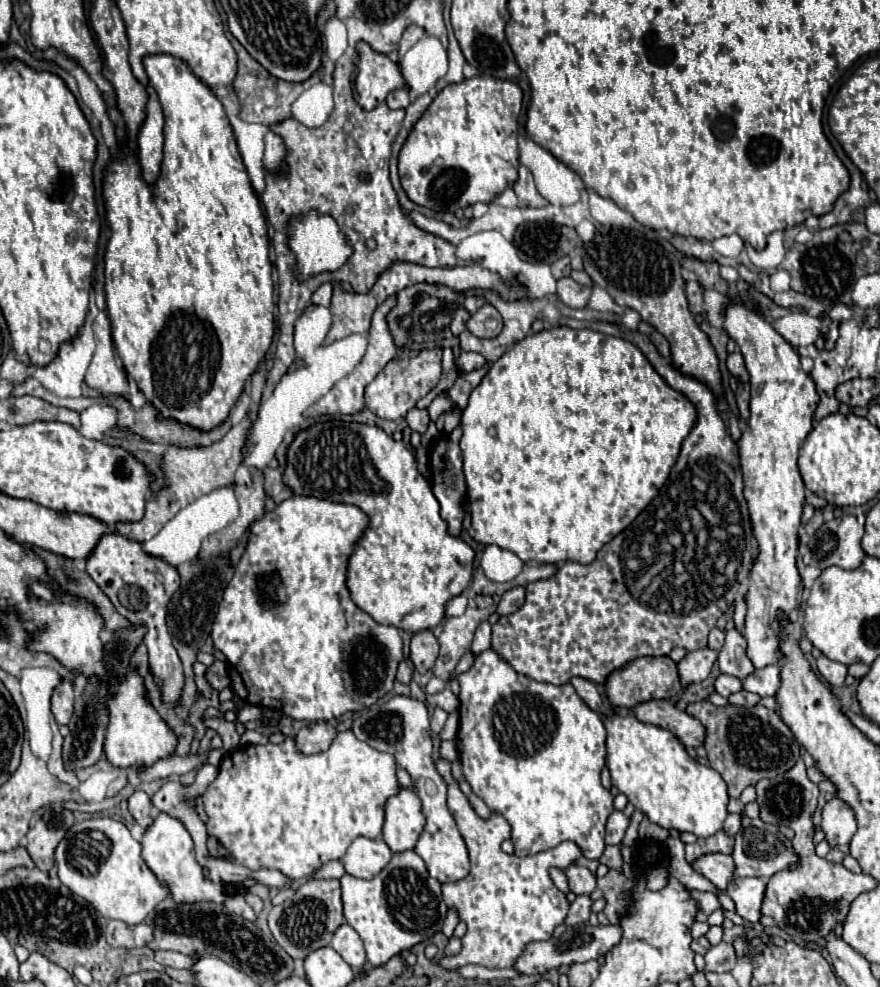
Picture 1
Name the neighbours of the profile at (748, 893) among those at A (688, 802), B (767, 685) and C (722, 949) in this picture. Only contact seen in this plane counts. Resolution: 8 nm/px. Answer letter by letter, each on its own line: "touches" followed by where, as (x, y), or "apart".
A: apart
B: apart
C: apart

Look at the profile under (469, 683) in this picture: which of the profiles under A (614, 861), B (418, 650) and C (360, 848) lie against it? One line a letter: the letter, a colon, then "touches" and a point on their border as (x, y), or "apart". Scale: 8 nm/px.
A: touches (602, 852)
B: apart
C: apart

